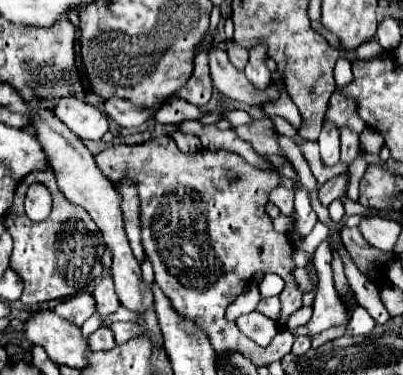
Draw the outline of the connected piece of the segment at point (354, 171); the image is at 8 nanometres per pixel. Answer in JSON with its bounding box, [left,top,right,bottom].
[347,156,367,201]

